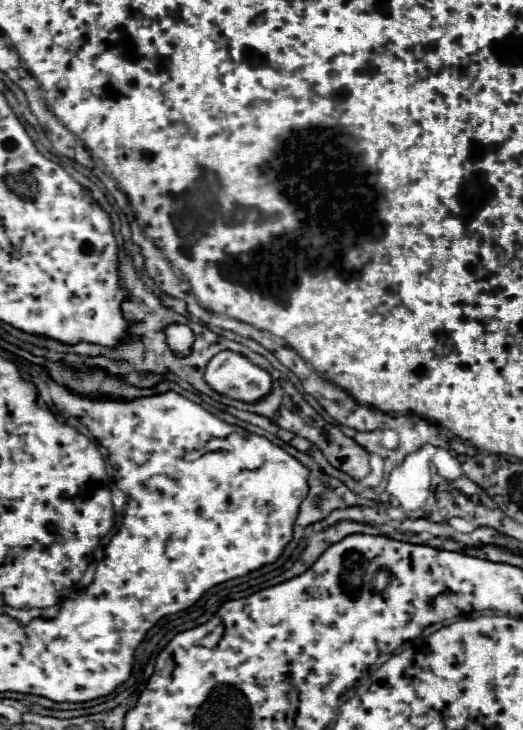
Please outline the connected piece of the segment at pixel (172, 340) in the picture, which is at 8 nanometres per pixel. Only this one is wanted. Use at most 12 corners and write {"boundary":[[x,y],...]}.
{"boundary":[[167,326],[167,342],[179,356],[189,354],[193,332],[189,326]]}

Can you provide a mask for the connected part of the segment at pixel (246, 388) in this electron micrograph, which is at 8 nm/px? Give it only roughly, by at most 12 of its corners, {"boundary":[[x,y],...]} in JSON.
{"boundary":[[231,350],[207,364],[215,392],[243,402],[269,394],[267,370]]}

